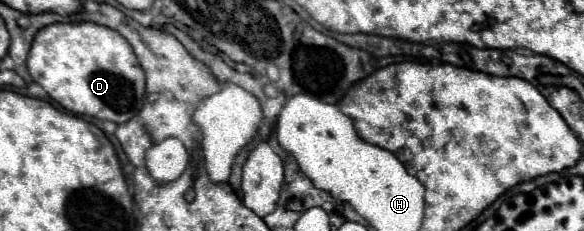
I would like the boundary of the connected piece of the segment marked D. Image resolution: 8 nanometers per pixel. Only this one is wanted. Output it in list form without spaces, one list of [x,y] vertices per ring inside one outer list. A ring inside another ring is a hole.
[[[55,22],[41,28],[31,44],[27,68],[51,98],[73,114],[123,124],[145,102],[145,74],[131,44],[117,30],[95,22]]]

